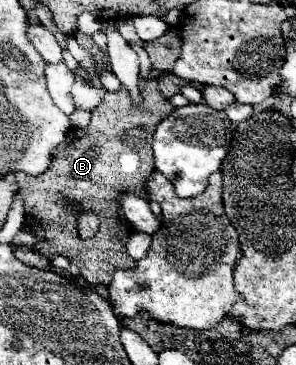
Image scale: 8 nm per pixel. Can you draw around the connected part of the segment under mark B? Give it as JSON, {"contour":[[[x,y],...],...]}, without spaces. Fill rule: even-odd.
{"contour":[[[168,30],[160,40],[150,42],[146,46],[146,52],[152,60],[152,78],[146,86],[140,86],[144,96],[142,106],[132,106],[126,88],[122,88],[118,94],[104,96],[104,102],[98,106],[98,110],[92,112],[88,128],[70,128],[66,140],[56,146],[56,150],[52,152],[52,166],[46,170],[46,174],[40,174],[36,178],[30,178],[26,174],[16,176],[18,194],[22,194],[26,208],[24,226],[26,232],[36,238],[34,250],[38,250],[50,262],[56,256],[70,258],[72,264],[80,268],[82,276],[86,276],[86,282],[92,286],[108,286],[116,268],[132,268],[136,264],[136,260],[126,254],[130,222],[126,222],[118,198],[122,194],[134,194],[142,200],[148,200],[146,182],[154,172],[152,134],[156,130],[156,124],[162,122],[172,110],[170,102],[160,94],[156,80],[162,72],[172,72],[172,64],[180,56],[178,30]],[[68,202],[74,202],[76,208],[65,208]],[[78,206],[82,206],[86,214],[96,214],[102,220],[102,230],[98,230],[94,238],[84,242],[82,238],[78,238]]]}

